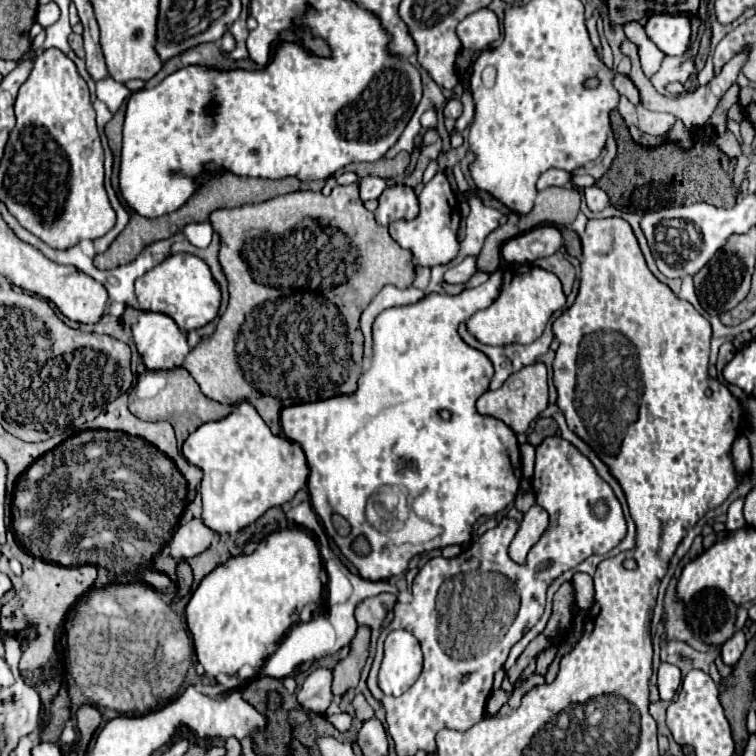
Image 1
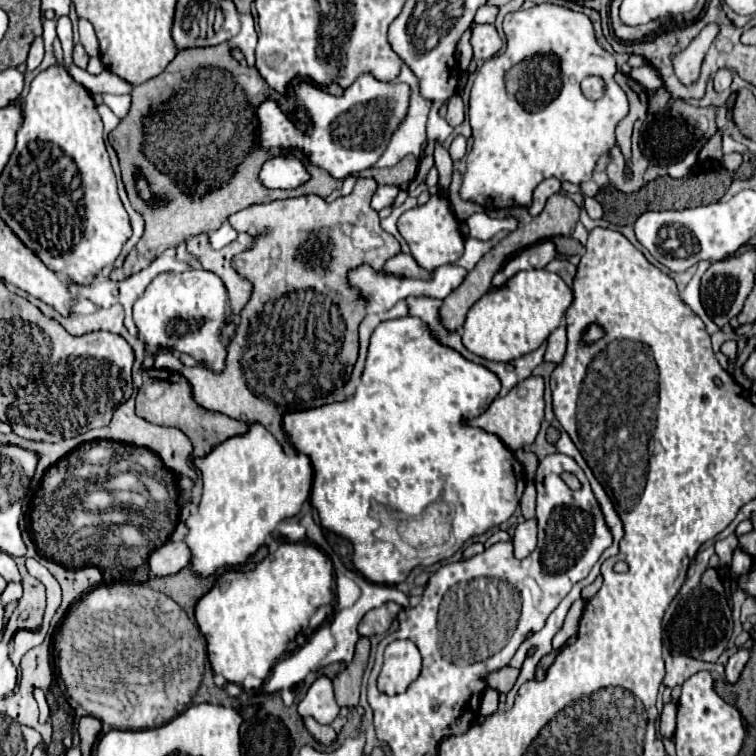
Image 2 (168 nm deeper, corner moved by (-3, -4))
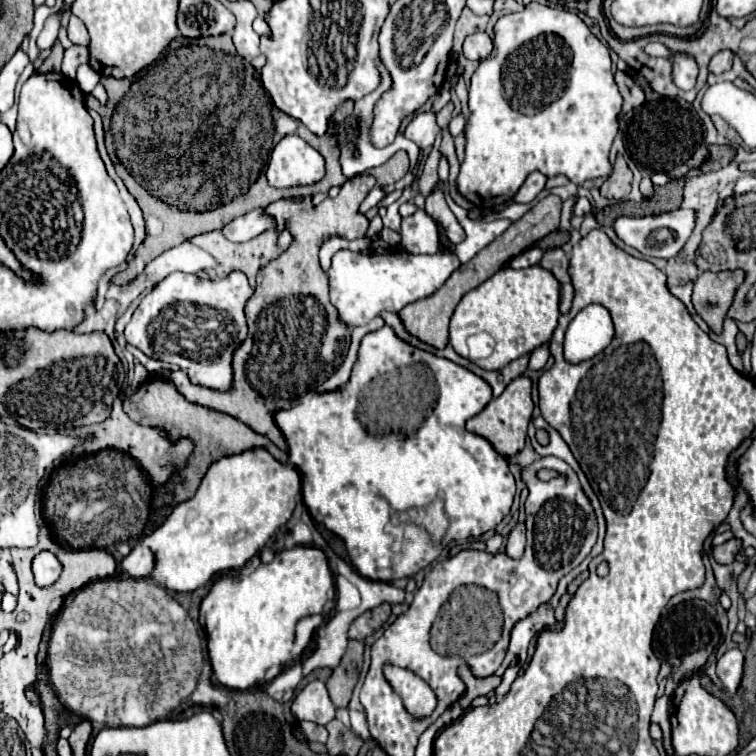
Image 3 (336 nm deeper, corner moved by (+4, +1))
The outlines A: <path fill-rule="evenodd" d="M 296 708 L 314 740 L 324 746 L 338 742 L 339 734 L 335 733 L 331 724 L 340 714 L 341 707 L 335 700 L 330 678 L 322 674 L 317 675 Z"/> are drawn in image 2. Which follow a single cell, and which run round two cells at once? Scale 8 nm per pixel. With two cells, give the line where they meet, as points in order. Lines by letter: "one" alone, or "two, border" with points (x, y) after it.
A: two, border (304, 719), (310, 716), (321, 723), (330, 725)

